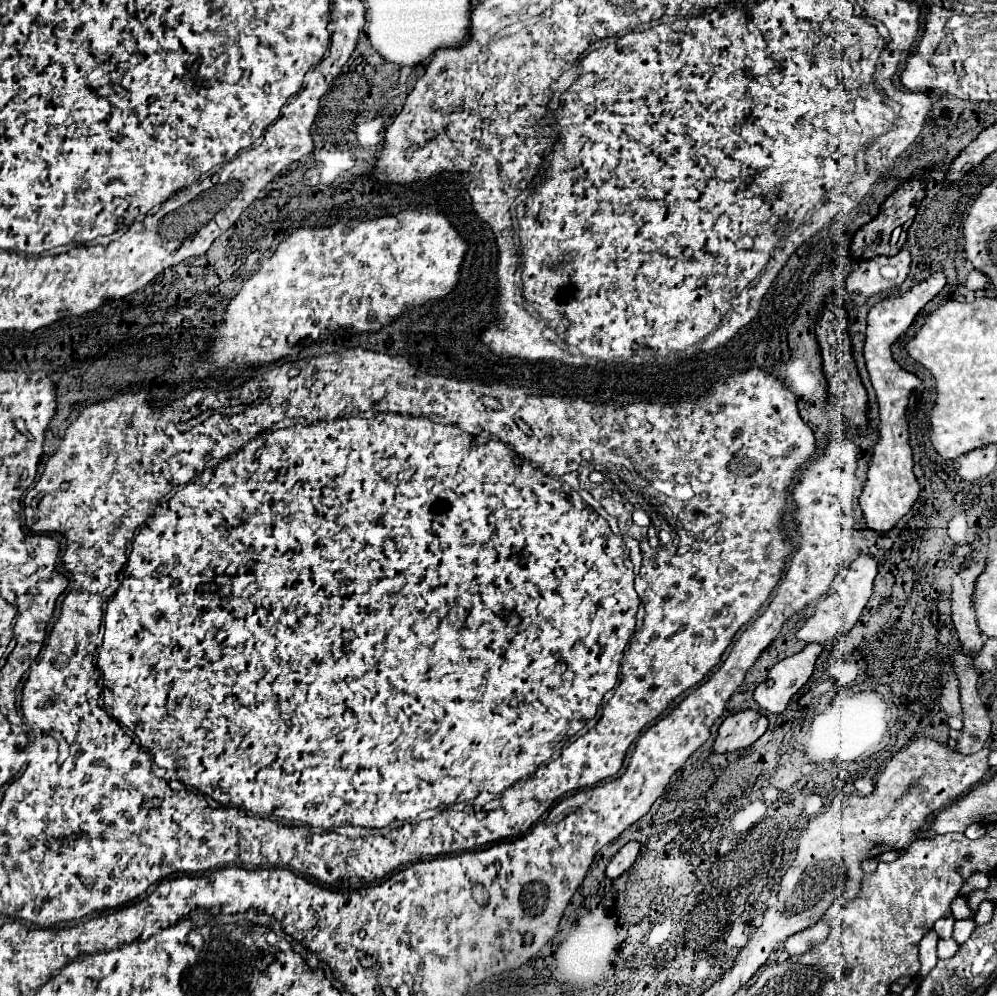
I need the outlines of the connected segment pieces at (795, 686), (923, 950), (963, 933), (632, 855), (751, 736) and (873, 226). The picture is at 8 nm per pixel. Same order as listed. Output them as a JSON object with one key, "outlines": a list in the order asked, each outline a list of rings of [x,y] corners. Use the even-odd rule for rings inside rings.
{"outlines":[[[[807,645],[797,655],[775,663],[765,681],[753,693],[757,705],[773,715],[781,715],[787,709],[791,697],[809,681],[821,651],[821,645]]],[[[929,931],[923,939],[921,939],[921,943],[919,943],[919,961],[921,961],[921,969],[919,969],[919,973],[917,973],[917,977],[925,977],[933,967],[935,967],[935,963],[937,963],[937,933],[935,931]]],[[[965,919],[965,921],[955,921],[955,929],[953,929],[953,939],[957,943],[963,943],[971,931],[975,929],[975,921],[973,919]]],[[[629,841],[627,845],[623,845],[613,855],[613,859],[609,861],[609,865],[607,865],[607,877],[609,879],[617,879],[621,873],[625,873],[635,863],[635,859],[639,855],[639,849],[641,849],[641,845],[637,841]]],[[[739,711],[729,715],[713,741],[715,753],[735,753],[753,745],[767,729],[767,717],[757,711]]],[[[919,177],[903,183],[903,187],[899,187],[899,189],[881,205],[879,215],[855,233],[853,243],[851,243],[851,255],[853,255],[855,259],[869,259],[869,257],[873,257],[873,255],[881,255],[879,251],[883,251],[883,255],[887,255],[887,257],[897,255],[897,253],[901,251],[901,247],[905,245],[907,229],[909,229],[911,223],[913,223],[913,217],[915,217],[915,213],[917,213],[917,207],[919,207],[919,203],[921,203],[923,195],[925,195],[925,191],[923,191],[923,183],[921,183]],[[895,227],[901,227],[901,237],[899,237],[899,243],[897,243],[895,247],[891,247],[891,245],[889,245],[889,239],[891,239],[891,231],[893,231]]]]}

